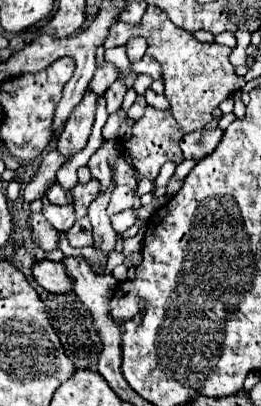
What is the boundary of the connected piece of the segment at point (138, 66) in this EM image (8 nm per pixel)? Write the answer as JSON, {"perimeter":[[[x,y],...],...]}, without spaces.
{"perimeter":[[[148,55],[142,57],[140,61],[132,63],[130,67],[132,67],[134,73],[148,73],[148,75],[152,75],[154,79],[160,79],[160,77],[162,77],[162,69],[158,67],[158,61],[154,61],[154,59],[148,57]]]}

